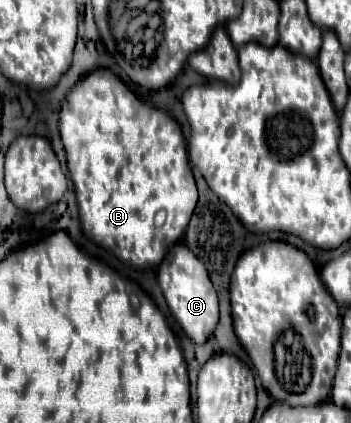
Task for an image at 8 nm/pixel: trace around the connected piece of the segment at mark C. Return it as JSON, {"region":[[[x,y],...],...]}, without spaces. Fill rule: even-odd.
{"region":[[[176,243],[160,263],[158,283],[174,319],[180,323],[186,335],[194,343],[204,343],[218,323],[218,295],[210,283],[210,275],[206,275],[206,267],[202,267],[202,261],[184,243]]]}

